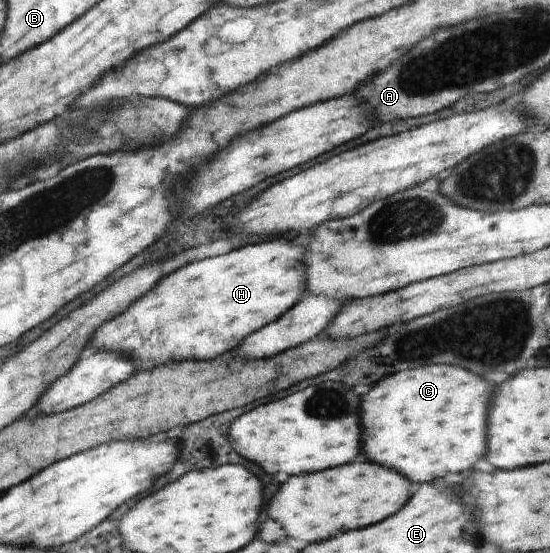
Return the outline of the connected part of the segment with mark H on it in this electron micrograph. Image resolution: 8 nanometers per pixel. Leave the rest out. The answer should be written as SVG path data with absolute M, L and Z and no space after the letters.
M268 237L268 241L244 245L228 255L218 255L202 261L188 263L165 275L160 283L144 297L128 305L120 315L106 321L89 343L90 350L108 349L124 353L134 359L136 370L151 369L170 361L214 360L238 347L250 333L277 321L286 311L297 305L306 290L306 249L290 241Z

